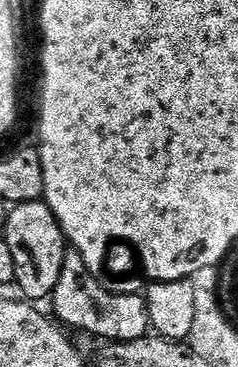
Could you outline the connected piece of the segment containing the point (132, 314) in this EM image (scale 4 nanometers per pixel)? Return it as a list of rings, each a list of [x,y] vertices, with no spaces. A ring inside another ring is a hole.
[[[75,251],[68,252],[61,279],[49,301],[50,304],[55,304],[56,315],[69,328],[92,333],[95,337],[104,337],[107,343],[136,341],[148,336],[151,329],[146,296],[137,293],[114,293],[101,287],[101,283],[91,274],[87,264]]]

